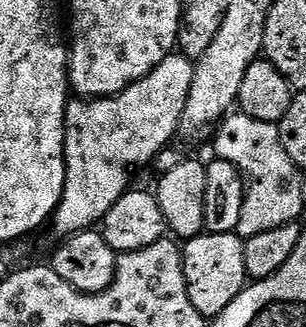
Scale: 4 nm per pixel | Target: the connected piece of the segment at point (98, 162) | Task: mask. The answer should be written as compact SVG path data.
M170 54L167 58L163 58L163 62L159 62L159 66L155 66L155 70L151 70L143 78L139 78L139 82L135 82L131 86L127 86L121 92L115 93L113 96L103 96L100 98L73 98L65 106L65 189L61 195L61 204L57 207L57 211L51 217L51 228L58 232L58 237L74 236L76 232L90 231L94 226L100 225L105 219L105 215L111 210L111 206L115 206L115 202L119 202L119 198L124 192L130 191L131 184L129 179L133 176L136 168L141 168L144 164L152 165L156 161L157 155L166 151L170 147L169 144L173 140L173 135L178 135L181 127L181 119L183 118L183 106L187 106L187 94L191 94L191 78L193 77L194 61L189 60L180 54Z

